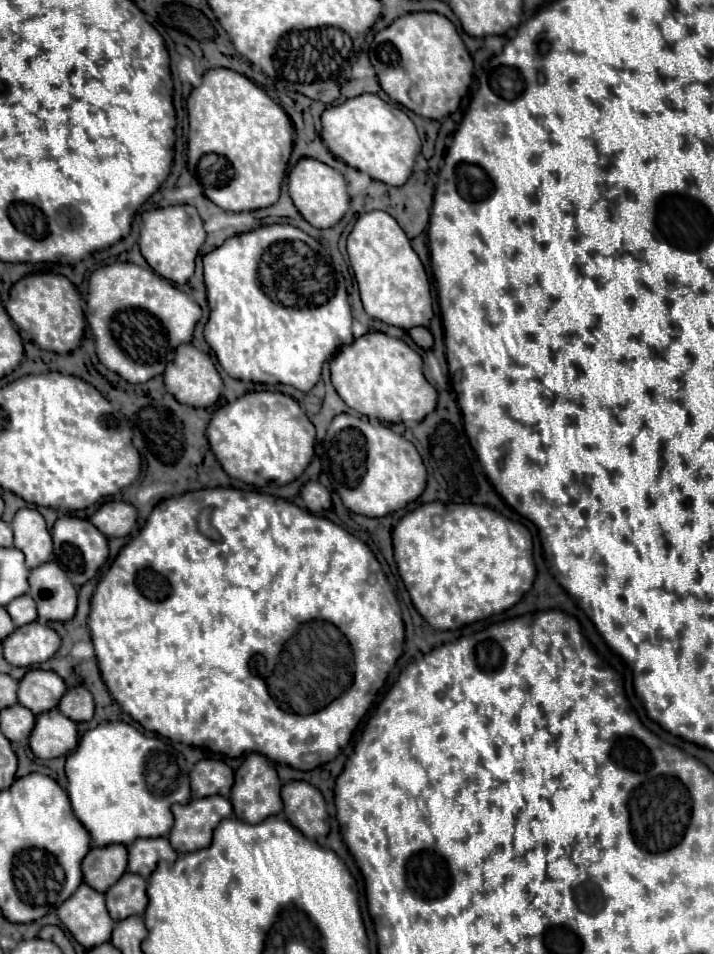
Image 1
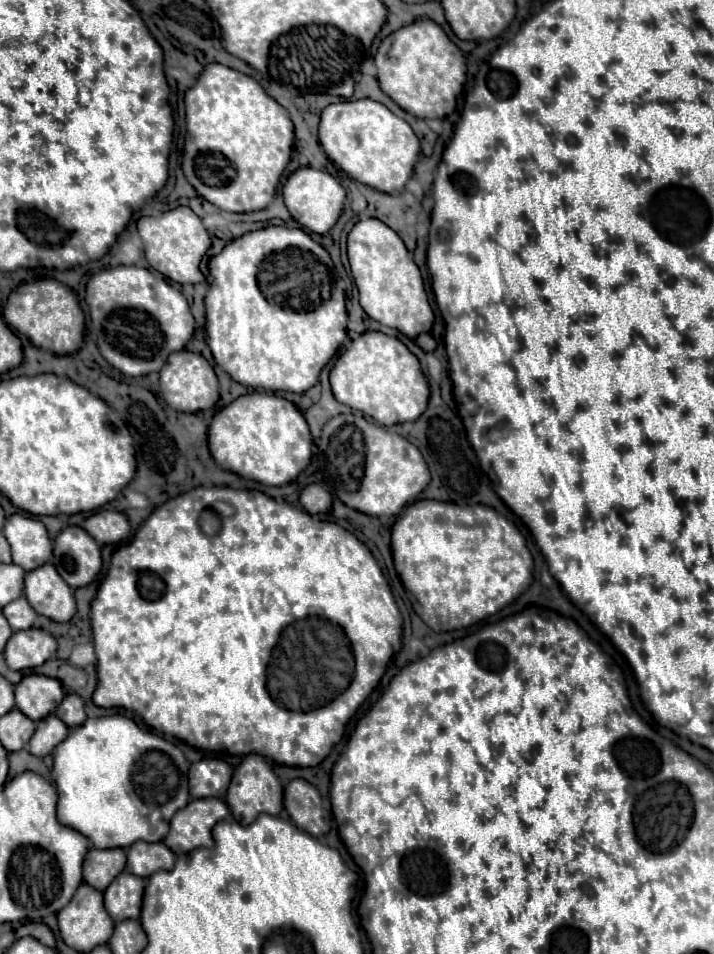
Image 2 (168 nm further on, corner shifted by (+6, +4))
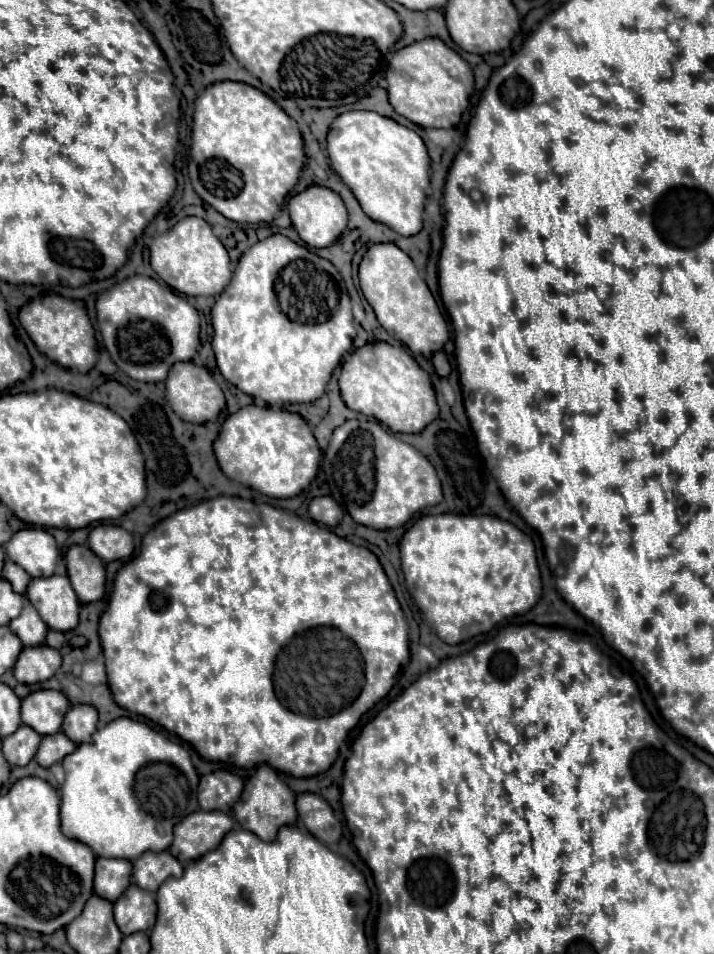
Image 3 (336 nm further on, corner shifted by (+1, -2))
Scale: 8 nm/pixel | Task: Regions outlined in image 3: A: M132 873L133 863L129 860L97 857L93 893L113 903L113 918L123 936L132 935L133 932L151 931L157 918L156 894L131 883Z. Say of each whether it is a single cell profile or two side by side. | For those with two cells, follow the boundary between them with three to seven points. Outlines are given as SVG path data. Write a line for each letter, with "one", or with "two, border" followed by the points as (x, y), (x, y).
A: two, border (131, 883), (121, 894), (112, 902)

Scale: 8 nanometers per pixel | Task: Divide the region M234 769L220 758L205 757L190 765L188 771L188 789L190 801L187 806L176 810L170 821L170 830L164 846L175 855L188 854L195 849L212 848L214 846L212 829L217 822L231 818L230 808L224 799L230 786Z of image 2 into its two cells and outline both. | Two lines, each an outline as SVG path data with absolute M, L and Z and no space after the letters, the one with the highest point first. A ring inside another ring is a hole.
M205 757L190 765L188 789L190 799L225 799L234 769L220 758Z
M190 799L187 806L172 816L164 846L177 856L201 847L210 849L214 846L212 829L217 822L228 818L231 818L230 808L224 799Z

